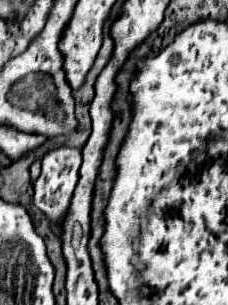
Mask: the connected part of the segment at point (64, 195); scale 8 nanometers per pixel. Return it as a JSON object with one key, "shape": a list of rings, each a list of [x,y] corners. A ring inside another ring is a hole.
{"shape":[[[60,145],[42,157],[42,171],[34,183],[34,205],[52,221],[60,221],[72,201],[82,165],[82,151]]]}

